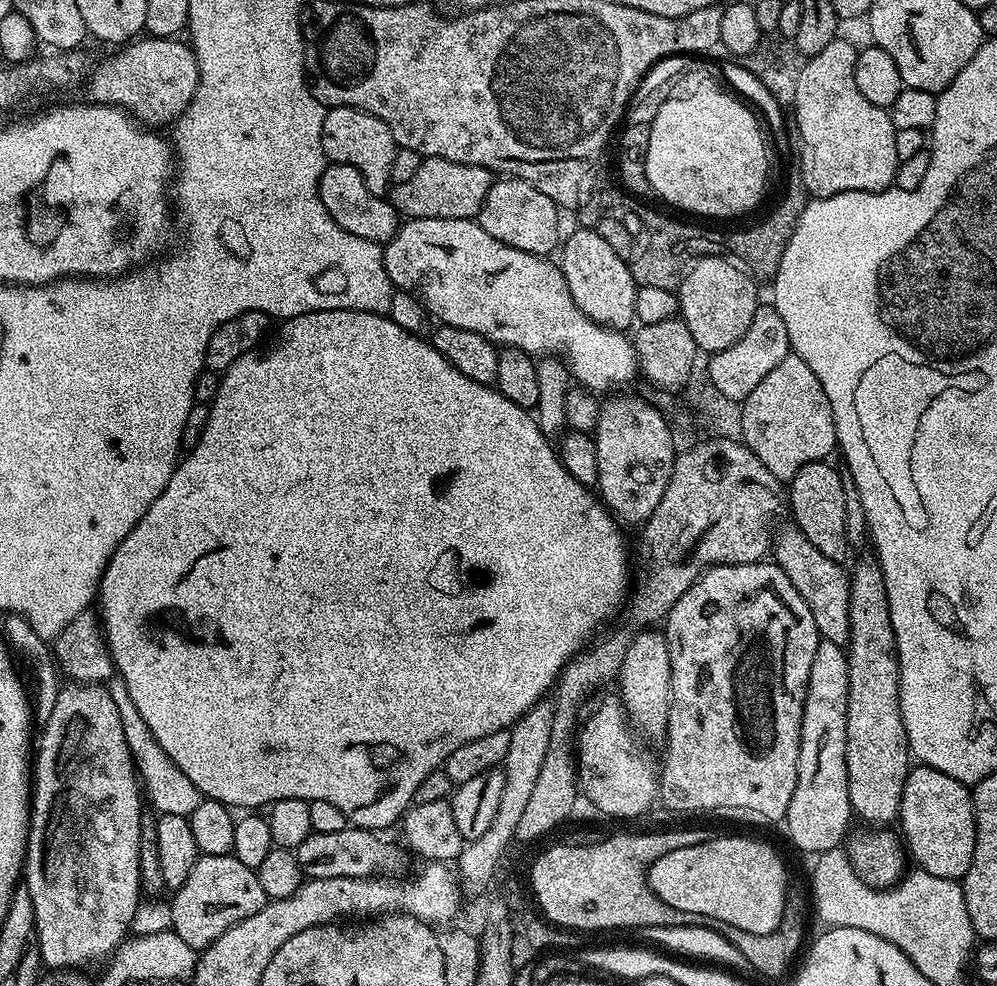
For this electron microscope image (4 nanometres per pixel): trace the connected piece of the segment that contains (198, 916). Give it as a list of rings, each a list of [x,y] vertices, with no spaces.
[[[231,854],[226,856],[200,856],[190,878],[175,889],[176,896],[170,900],[172,908],[172,926],[187,946],[197,950],[209,948],[214,941],[222,938],[230,926],[258,914],[266,902],[262,882],[258,882],[253,869],[242,866],[238,858]]]

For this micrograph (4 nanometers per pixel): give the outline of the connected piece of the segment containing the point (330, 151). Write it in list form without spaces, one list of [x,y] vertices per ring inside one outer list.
[[[328,108],[322,122],[322,150],[333,164],[354,166],[366,182],[366,190],[375,196],[387,197],[393,187],[390,169],[398,145],[390,134],[386,122],[374,118],[357,108]]]

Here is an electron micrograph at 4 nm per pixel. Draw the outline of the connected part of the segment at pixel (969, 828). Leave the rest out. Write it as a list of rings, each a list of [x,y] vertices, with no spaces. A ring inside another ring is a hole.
[[[913,767],[906,778],[906,786],[902,786],[898,828],[907,855],[920,863],[917,864],[919,871],[959,881],[966,870],[970,870],[976,845],[976,811],[972,809],[969,785],[961,780],[942,774],[942,770]]]

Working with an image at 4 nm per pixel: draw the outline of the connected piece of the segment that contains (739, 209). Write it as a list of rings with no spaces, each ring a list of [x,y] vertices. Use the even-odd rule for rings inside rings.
[[[700,88],[697,92],[692,92],[689,96],[680,96],[677,100],[668,98],[660,104],[657,116],[653,118],[650,125],[650,142],[646,150],[646,178],[650,178],[650,186],[653,193],[661,196],[668,204],[673,204],[676,208],[685,208],[688,212],[697,212],[700,216],[740,216],[743,212],[748,212],[764,196],[764,187],[768,184],[768,152],[769,145],[764,139],[764,132],[760,129],[760,124],[756,120],[756,115],[752,109],[731,91],[720,88]]]

